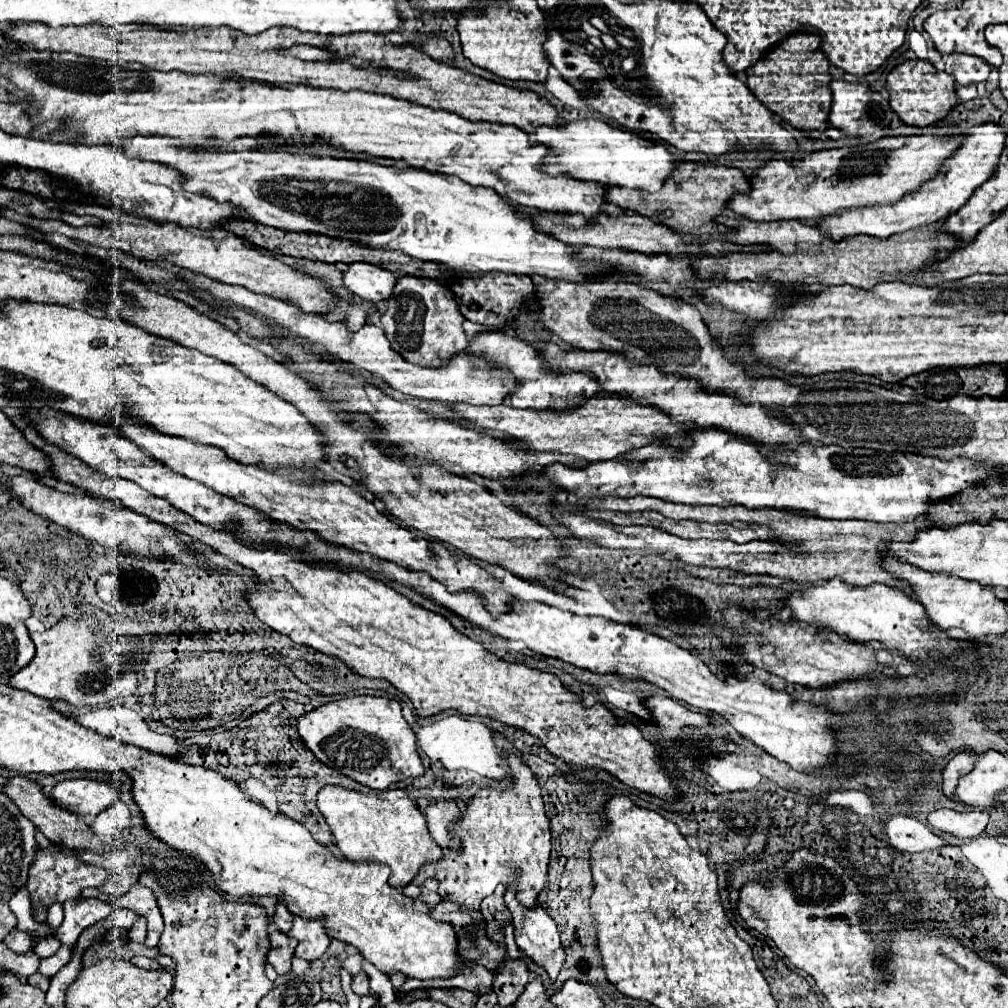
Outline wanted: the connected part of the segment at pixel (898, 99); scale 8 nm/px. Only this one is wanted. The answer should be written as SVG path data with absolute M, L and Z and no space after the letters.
M906 60L904 64L896 66L888 74L886 90L890 94L890 106L900 116L900 120L908 126L932 126L948 116L958 104L956 98L956 80L946 74L938 72L930 62L926 60Z

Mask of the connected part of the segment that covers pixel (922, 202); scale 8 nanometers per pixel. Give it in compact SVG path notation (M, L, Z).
M980 124L980 126L972 128L970 134L964 136L960 148L942 162L942 166L938 168L938 174L932 180L924 182L916 192L908 192L896 204L840 210L836 214L822 216L814 224L822 230L824 236L828 236L834 242L834 240L844 240L844 238L856 236L856 234L888 238L898 232L914 230L924 224L944 220L952 212L956 212L960 206L964 206L966 200L972 196L972 192L992 176L992 170L996 168L996 164L1000 160L1000 152L1004 148L1004 138L1006 138L1004 128L1000 128L996 124Z

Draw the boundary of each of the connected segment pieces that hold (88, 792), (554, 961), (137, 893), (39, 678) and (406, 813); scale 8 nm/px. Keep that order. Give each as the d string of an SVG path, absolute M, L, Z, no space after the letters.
M84 778L64 780L52 788L50 800L52 798L56 800L56 806L76 816L96 816L116 800L116 786Z
M506 892L504 896L506 900L506 906L508 910L512 912L512 926L514 926L514 938L516 938L516 946L528 956L532 958L538 966L542 966L548 976L550 976L550 982L556 982L556 976L564 964L564 948L560 944L560 934L558 934L558 928L556 928L556 922L552 920L552 916L548 916L548 912L544 912L542 906L536 906L536 908L520 908L520 902L516 900L516 894L514 892Z
M134 884L124 896L116 896L112 898L112 906L114 908L128 908L140 916L144 916L148 920L148 936L146 936L146 946L154 948L160 940L162 934L162 914L156 902L156 896L152 890L148 890L146 886Z
M92 616L60 620L54 628L44 634L32 634L30 638L36 646L36 656L28 668L22 668L16 676L12 676L12 688L50 700L66 700L78 708L102 706L110 700L120 700L136 692L138 678L134 672L134 656L144 648L140 638L132 636L110 642Z
M324 786L318 792L318 808L324 814L328 826L334 834L334 842L340 848L340 852L344 854L344 858L348 858L352 862L388 864L392 870L390 886L394 886L394 888L408 886L424 864L436 862L442 858L440 846L432 840L432 836L426 828L424 814L416 808L416 804L408 798L408 794L404 790L394 788L394 790L384 790L384 792L374 792L374 794L358 794L358 792L340 788L340 786Z

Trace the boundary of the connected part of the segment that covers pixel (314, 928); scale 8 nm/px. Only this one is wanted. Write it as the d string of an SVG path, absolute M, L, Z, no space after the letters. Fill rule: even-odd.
M296 916L288 936L298 940L294 954L308 962L318 960L330 944L330 938L324 932L324 920L306 920L306 918Z

